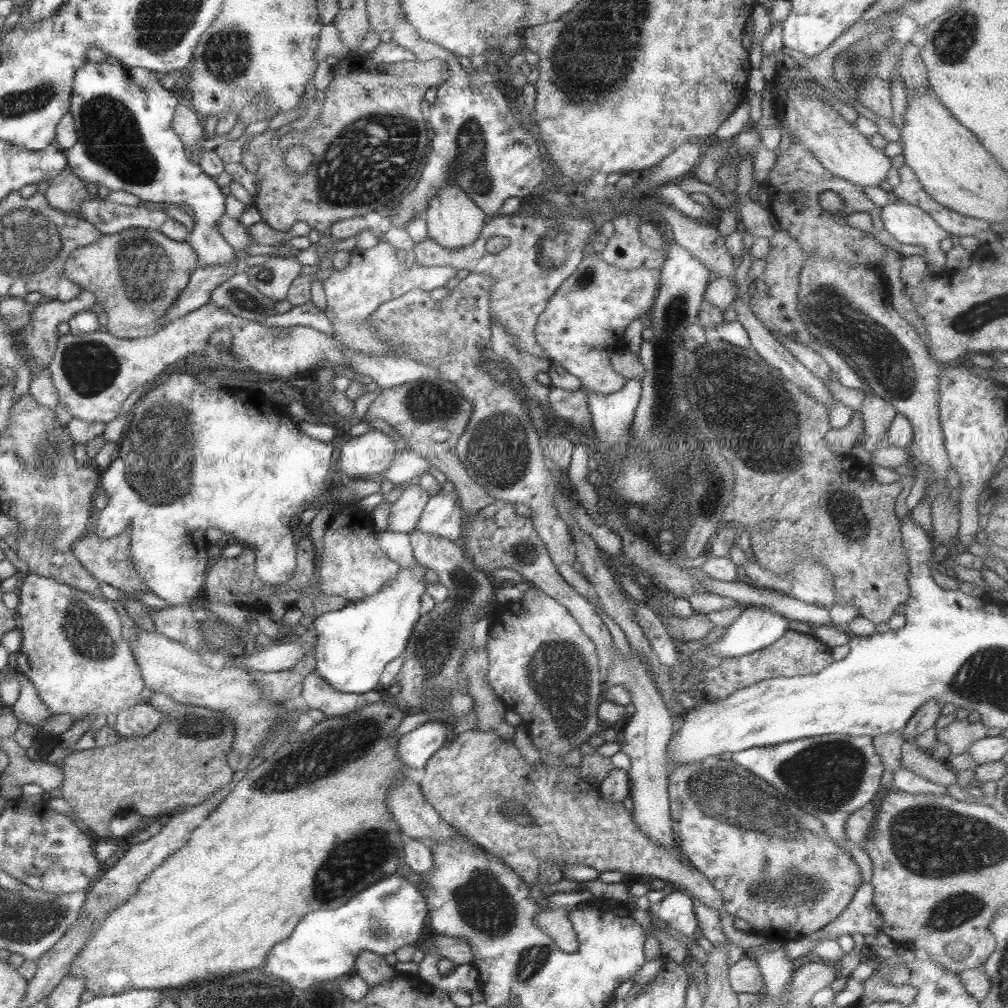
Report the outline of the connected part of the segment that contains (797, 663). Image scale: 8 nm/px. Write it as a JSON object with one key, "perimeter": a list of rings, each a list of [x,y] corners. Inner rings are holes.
{"perimeter":[[[787,629],[783,636],[761,650],[733,658],[719,658],[717,666],[706,668],[702,682],[702,698],[706,701],[721,700],[725,696],[741,691],[761,680],[768,680],[776,676],[791,677],[816,673],[831,661],[830,648],[826,644],[818,641],[811,634]]]}

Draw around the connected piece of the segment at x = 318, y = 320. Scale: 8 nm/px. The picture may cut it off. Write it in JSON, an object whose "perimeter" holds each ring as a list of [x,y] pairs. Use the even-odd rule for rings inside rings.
{"perimeter":[[[310,301],[305,302],[305,304],[297,305],[291,308],[291,310],[287,310],[286,308],[282,311],[281,314],[277,314],[275,316],[269,316],[264,318],[263,320],[251,320],[251,321],[259,321],[263,323],[266,327],[275,327],[278,329],[288,328],[290,326],[306,326],[309,328],[313,328],[313,330],[317,330],[317,332],[322,332],[326,335],[334,334],[332,330],[331,323],[327,316],[325,316],[324,311],[320,311],[313,305]]]}

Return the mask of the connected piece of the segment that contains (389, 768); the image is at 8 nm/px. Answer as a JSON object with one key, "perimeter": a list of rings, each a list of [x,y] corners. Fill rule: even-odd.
{"perimeter":[[[387,700],[365,705],[358,711],[349,711],[345,716],[333,718],[324,716],[298,738],[281,745],[271,756],[249,766],[245,775],[229,794],[189,833],[186,843],[154,868],[153,874],[141,881],[133,896],[127,898],[123,905],[117,905],[111,913],[105,914],[105,919],[101,919],[101,923],[93,927],[94,930],[90,932],[89,938],[85,938],[85,943],[81,945],[81,951],[73,957],[66,975],[81,979],[84,992],[91,992],[98,997],[141,988],[147,990],[179,988],[211,976],[259,968],[269,948],[285,940],[289,933],[293,932],[301,916],[318,909],[335,909],[361,890],[389,877],[389,874],[396,874],[402,857],[402,832],[387,810],[385,799],[388,788],[406,774],[396,751],[396,741],[399,736],[392,736],[393,730],[406,714],[403,709],[395,708],[391,700]]]}

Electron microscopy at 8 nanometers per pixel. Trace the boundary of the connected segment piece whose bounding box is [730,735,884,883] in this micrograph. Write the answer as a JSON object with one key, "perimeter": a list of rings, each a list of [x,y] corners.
{"perimeter":[[[823,735],[785,744],[746,748],[731,753],[735,763],[771,784],[809,816],[817,817],[825,834],[857,865],[861,883],[870,883],[872,862],[863,849],[850,849],[844,837],[847,817],[865,803],[875,802],[884,768],[873,750],[871,736]]]}

